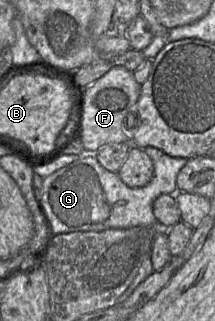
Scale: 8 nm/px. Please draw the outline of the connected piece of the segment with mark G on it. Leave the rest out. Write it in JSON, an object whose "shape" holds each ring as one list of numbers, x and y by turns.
{"shape":[[152,146,141,149,149,155,154,166,151,181,143,187,133,188,126,185,117,172,104,168,95,154,80,154,79,159,43,179,40,202,50,220,53,238,56,234,77,231,158,225,153,213,153,202,161,194,175,195,178,191,178,173,189,159,170,156]]}

